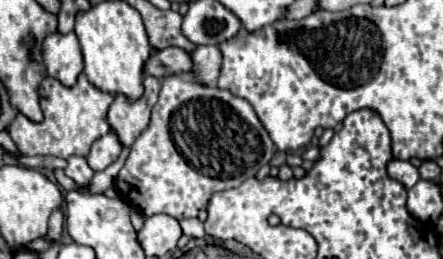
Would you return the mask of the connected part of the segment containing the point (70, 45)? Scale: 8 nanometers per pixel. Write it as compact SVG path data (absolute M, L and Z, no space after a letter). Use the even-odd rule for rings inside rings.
M54 33L44 41L46 69L48 75L58 79L66 87L74 87L78 75L84 71L82 49L76 39L76 33Z

